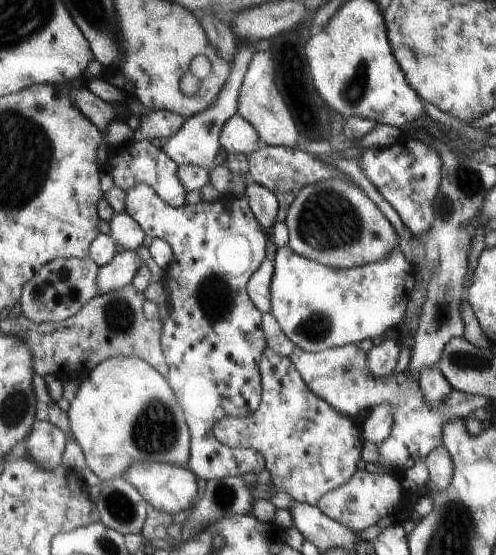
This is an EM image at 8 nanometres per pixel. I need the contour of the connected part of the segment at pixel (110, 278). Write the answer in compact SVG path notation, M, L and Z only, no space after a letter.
M121 250L109 264L98 268L96 276L98 294L102 295L127 286L140 266L135 251Z

